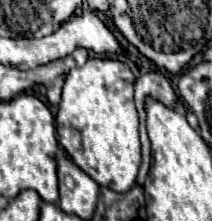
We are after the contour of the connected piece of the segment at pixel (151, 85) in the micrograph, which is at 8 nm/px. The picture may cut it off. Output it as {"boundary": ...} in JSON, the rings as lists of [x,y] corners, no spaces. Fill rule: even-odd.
{"boundary":[[[145,73],[137,79],[135,83],[135,105],[139,111],[139,135],[141,135],[141,143],[143,143],[143,165],[139,169],[139,177],[137,183],[143,185],[147,171],[149,171],[149,159],[151,159],[151,149],[149,149],[149,139],[147,139],[147,131],[145,131],[145,99],[151,97],[163,105],[171,105],[171,101],[179,101],[171,83],[161,75],[161,73]]]}

